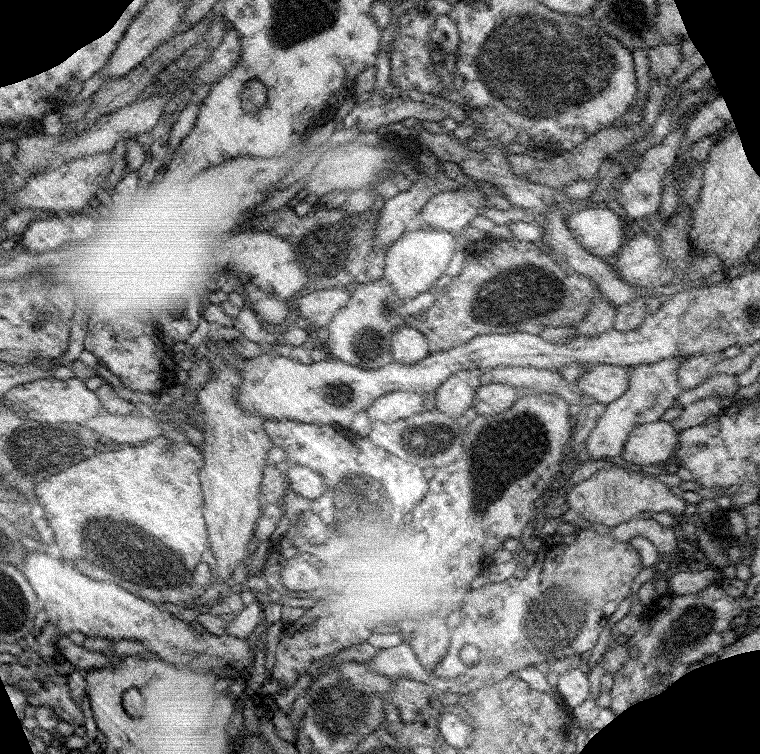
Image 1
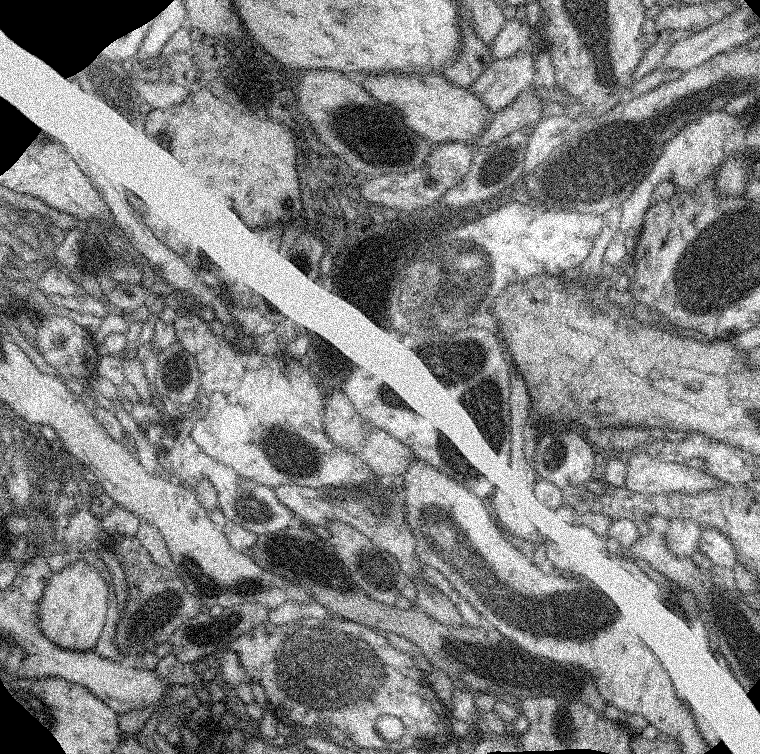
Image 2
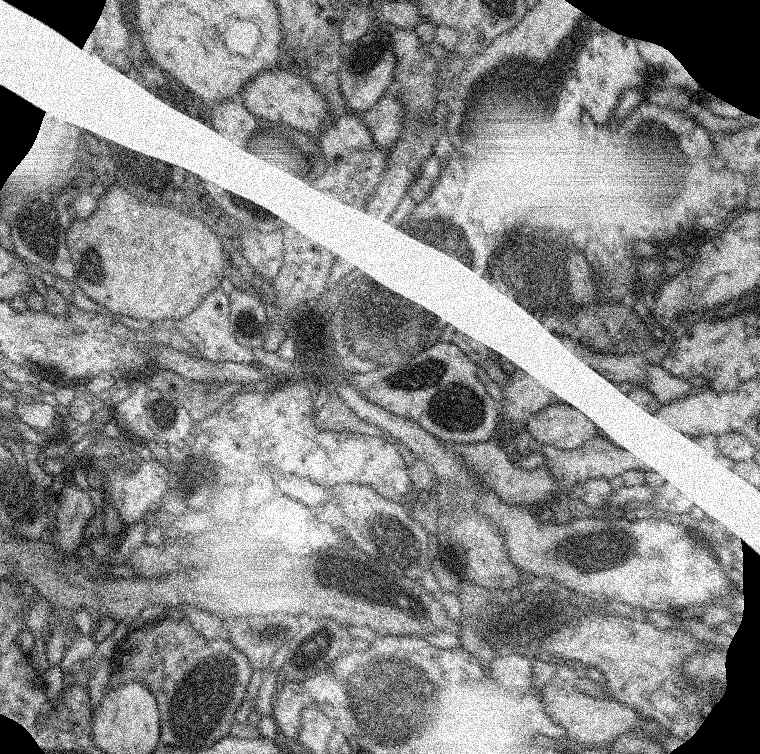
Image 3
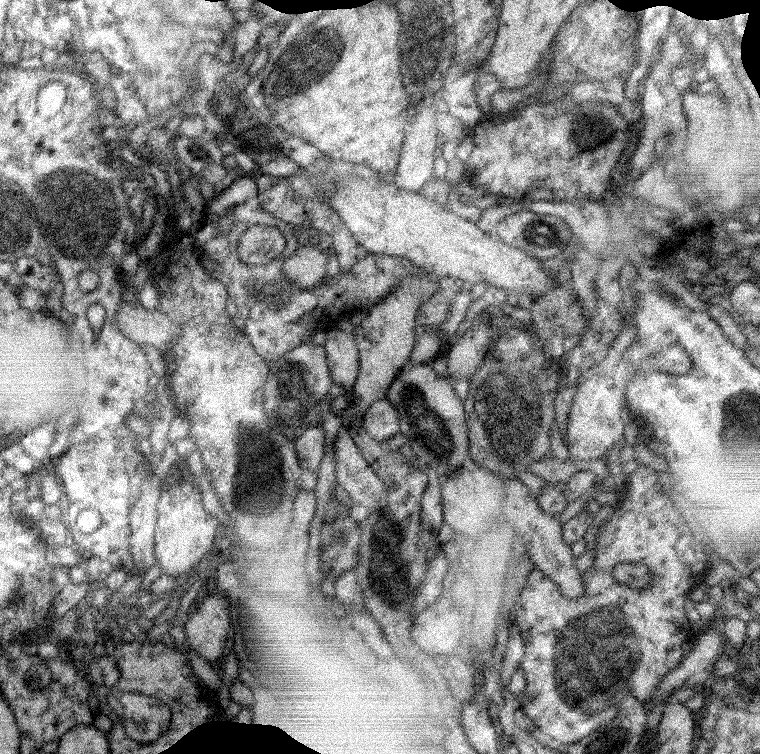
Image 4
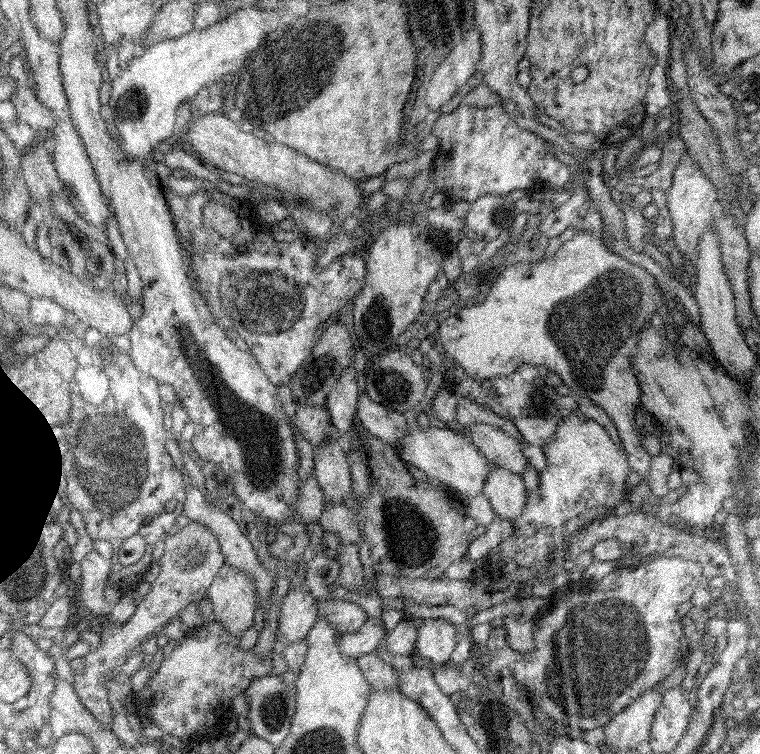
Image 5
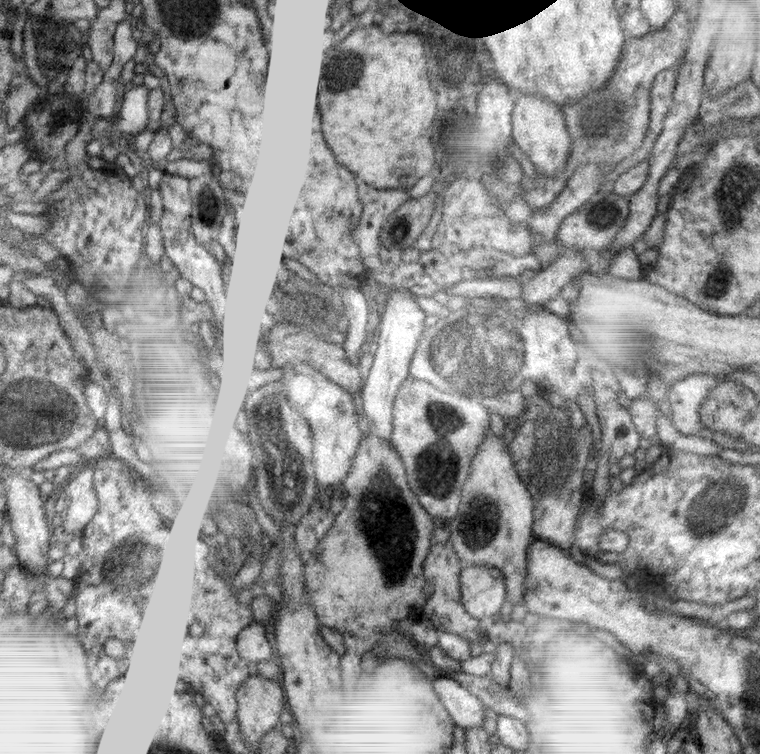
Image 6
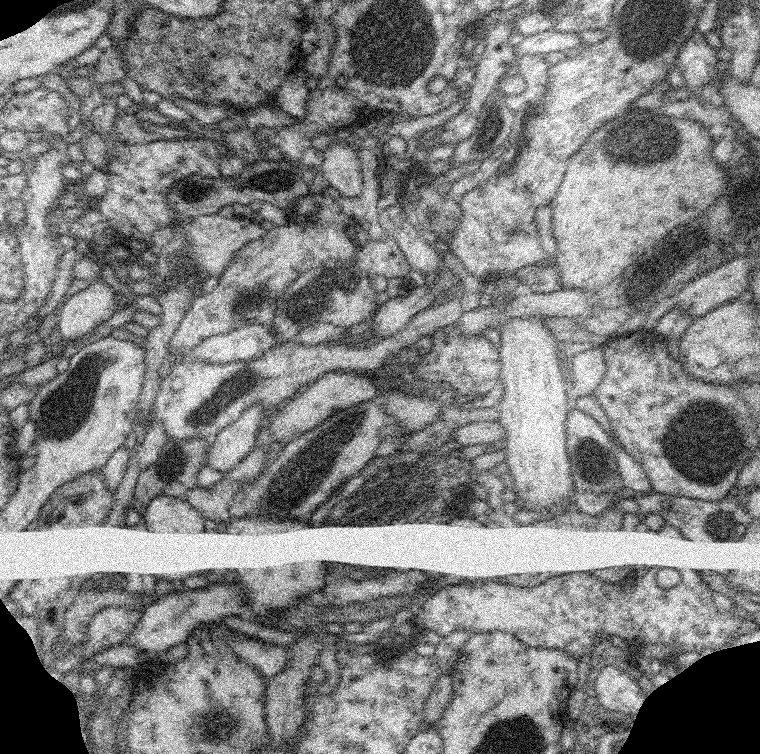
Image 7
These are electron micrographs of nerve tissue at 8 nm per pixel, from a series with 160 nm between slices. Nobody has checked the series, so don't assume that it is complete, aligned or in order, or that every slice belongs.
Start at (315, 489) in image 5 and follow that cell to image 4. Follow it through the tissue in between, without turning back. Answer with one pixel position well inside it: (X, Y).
(310, 446)

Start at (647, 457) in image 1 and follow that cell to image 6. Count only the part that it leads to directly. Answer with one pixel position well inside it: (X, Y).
(261, 702)

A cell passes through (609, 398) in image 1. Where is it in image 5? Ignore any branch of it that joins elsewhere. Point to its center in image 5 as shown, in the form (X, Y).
(298, 611)

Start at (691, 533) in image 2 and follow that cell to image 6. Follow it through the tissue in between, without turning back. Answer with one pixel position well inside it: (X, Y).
(461, 705)

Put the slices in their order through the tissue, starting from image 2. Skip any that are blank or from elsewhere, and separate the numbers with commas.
2, 3, 6, 7, 4, 1, 5

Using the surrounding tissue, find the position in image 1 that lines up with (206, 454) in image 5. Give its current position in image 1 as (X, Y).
(518, 516)

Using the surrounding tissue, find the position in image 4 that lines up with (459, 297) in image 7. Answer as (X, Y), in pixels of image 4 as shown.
(342, 266)

